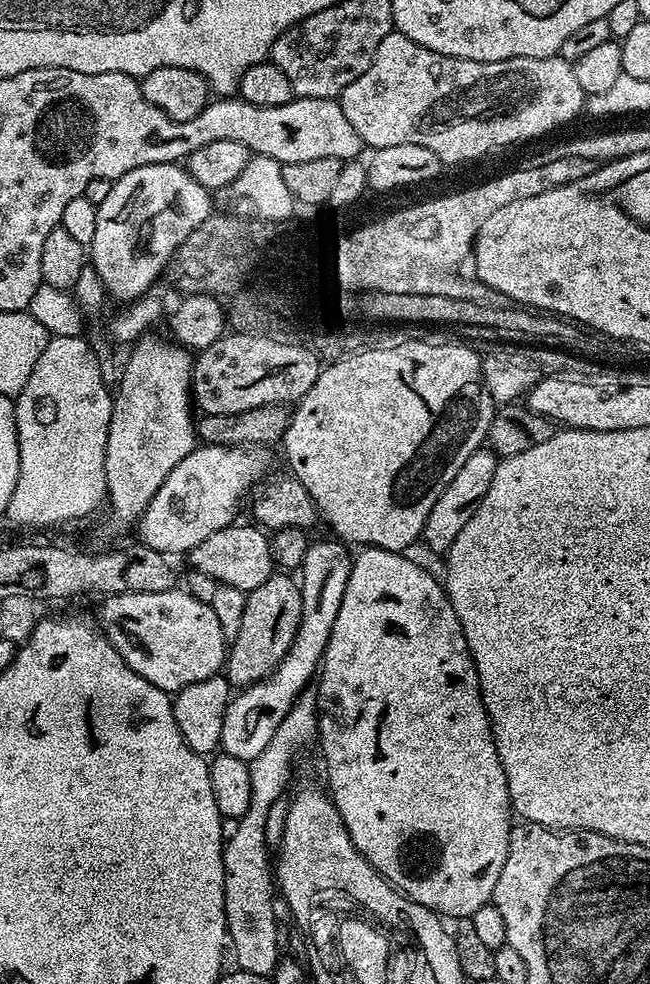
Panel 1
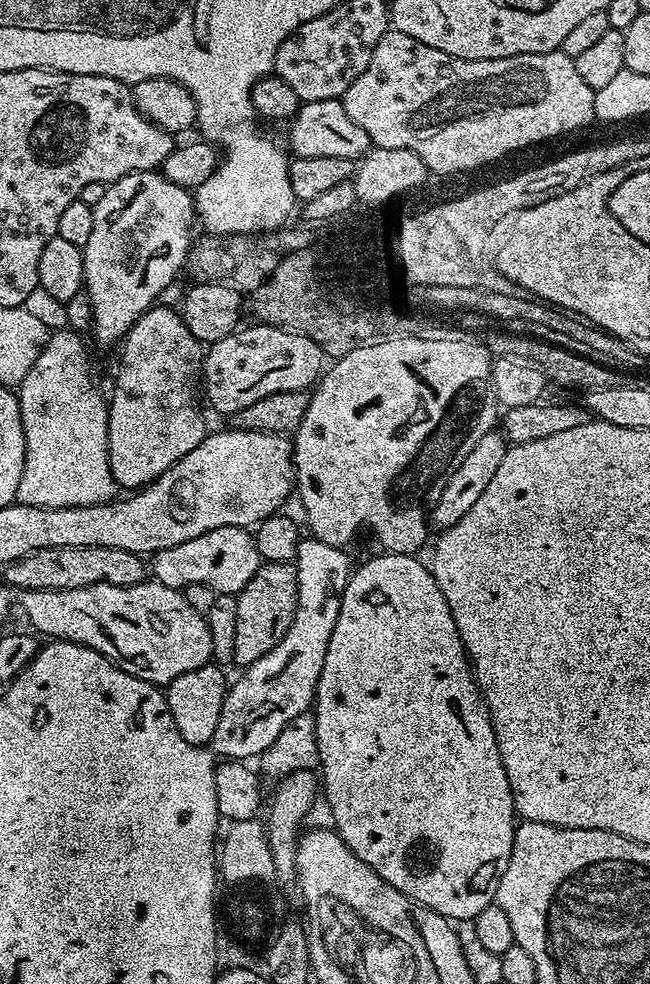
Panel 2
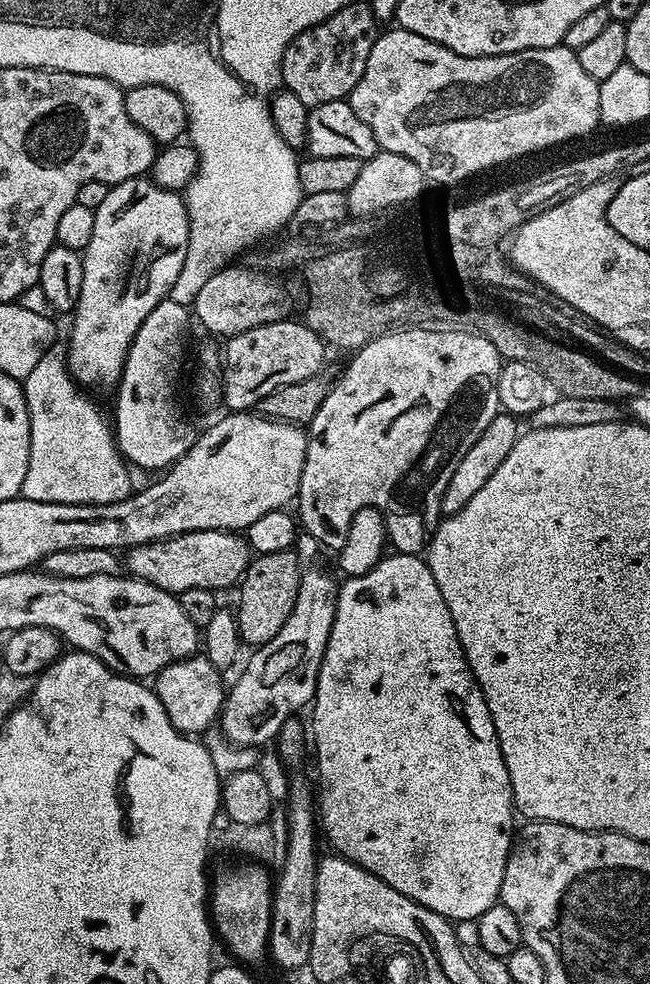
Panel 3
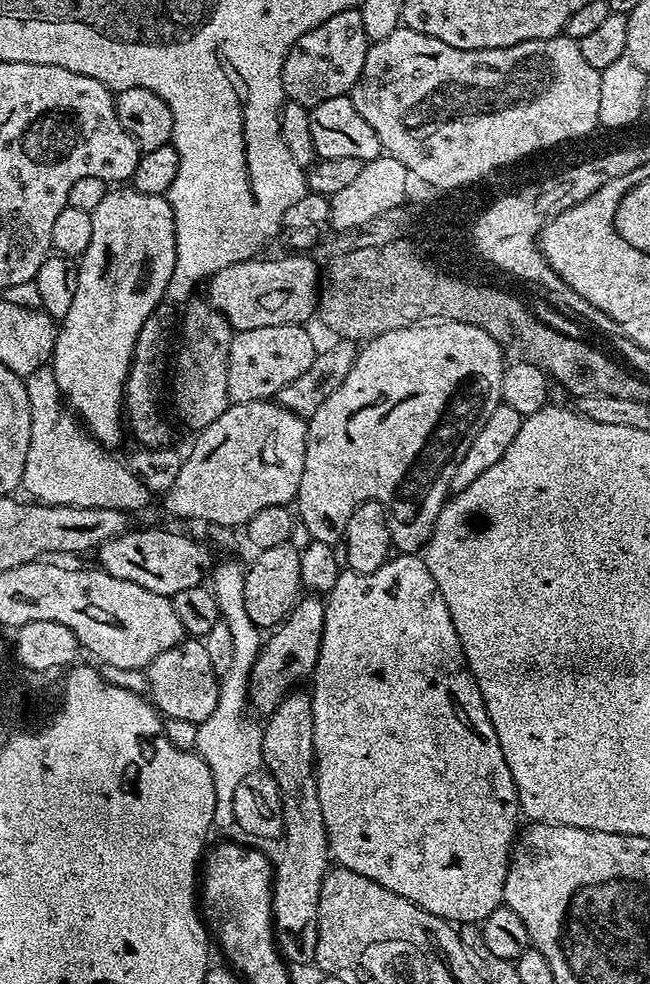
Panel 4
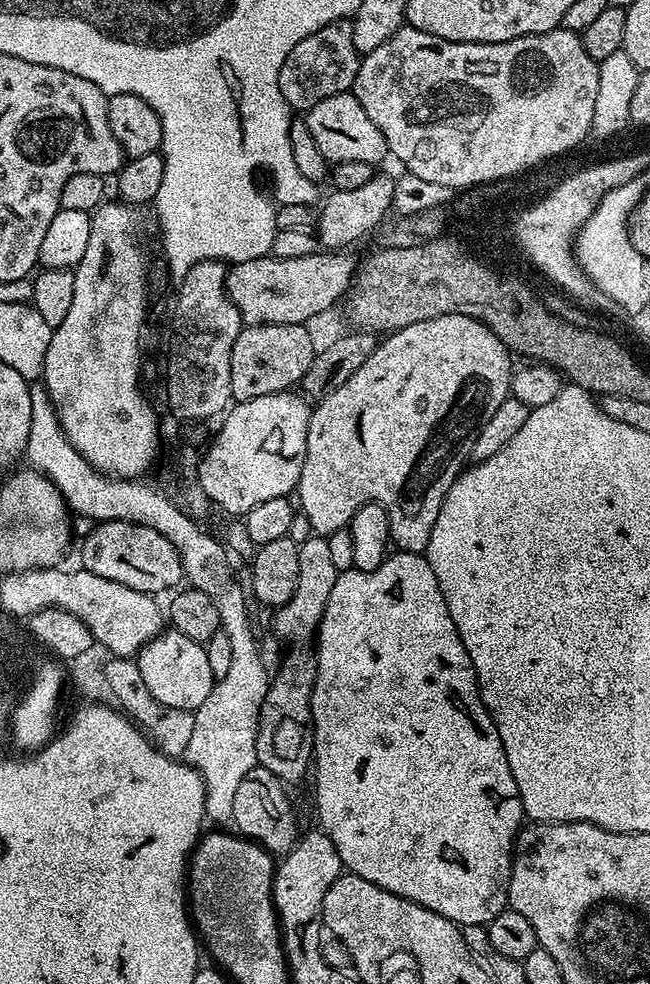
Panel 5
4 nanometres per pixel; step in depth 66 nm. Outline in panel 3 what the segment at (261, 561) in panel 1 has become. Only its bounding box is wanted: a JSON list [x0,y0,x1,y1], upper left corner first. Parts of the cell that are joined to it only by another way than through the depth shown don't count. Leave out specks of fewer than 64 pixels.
[126,530,250,594]

